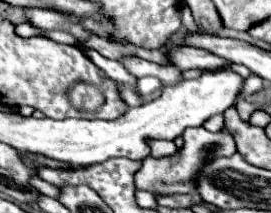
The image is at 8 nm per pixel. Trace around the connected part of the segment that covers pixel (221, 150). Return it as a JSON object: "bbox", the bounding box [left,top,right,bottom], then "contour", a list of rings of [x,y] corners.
{"bbox":[135,127,235,195],"contour":[[[203,127],[185,129],[185,145],[171,157],[165,159],[143,159],[141,169],[135,173],[135,187],[143,191],[151,191],[153,195],[175,195],[175,193],[193,193],[195,191],[195,175],[203,165],[203,159],[209,157],[227,157],[235,151],[235,139],[227,131],[211,133]]]}

